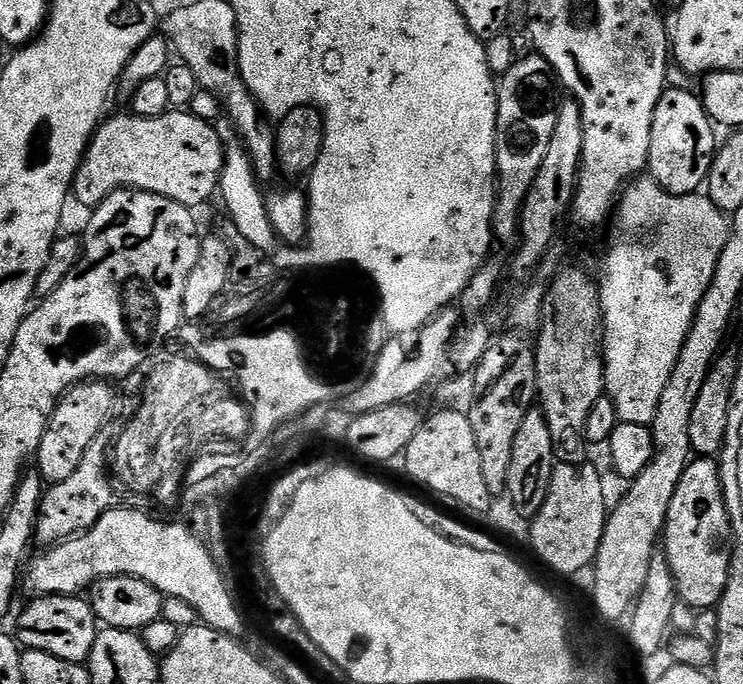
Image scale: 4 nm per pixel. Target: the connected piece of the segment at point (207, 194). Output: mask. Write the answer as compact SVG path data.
M169 110L160 116L127 115L109 115L93 132L92 140L84 151L84 160L72 180L71 195L85 210L96 208L111 192L118 192L121 188L158 194L193 210L199 209L199 204L217 195L224 164L224 148L215 127L209 121L192 115L188 110Z

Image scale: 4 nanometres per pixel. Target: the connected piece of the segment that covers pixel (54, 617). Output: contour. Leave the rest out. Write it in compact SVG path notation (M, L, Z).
M37 595L24 608L20 621L16 624L14 635L25 649L42 650L62 658L66 662L84 664L94 646L98 631L98 621L91 603L87 599L75 596L41 596Z

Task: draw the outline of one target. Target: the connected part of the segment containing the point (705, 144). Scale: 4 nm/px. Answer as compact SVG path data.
M682 88L665 89L655 106L654 121L651 122L647 167L651 179L675 196L697 193L707 181L718 147L714 131L715 125L706 114L699 95Z

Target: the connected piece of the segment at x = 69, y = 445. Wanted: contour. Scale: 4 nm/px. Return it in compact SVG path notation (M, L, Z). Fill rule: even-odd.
M99 378L74 387L64 394L56 403L56 409L50 414L46 430L42 434L42 442L34 457L35 471L45 485L66 482L74 470L82 466L82 458L86 458L86 450L90 450L90 442L100 433L108 421L113 419L117 393L112 392L113 385Z

